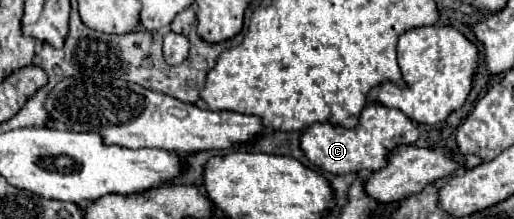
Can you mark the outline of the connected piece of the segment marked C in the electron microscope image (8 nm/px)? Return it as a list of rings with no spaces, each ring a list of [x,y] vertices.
[[[367,104],[361,112],[359,124],[351,130],[333,124],[311,124],[301,134],[301,150],[317,168],[331,174],[351,172],[377,172],[385,166],[385,158],[397,146],[409,146],[419,138],[417,124],[411,122],[401,110],[385,108],[381,104]]]

